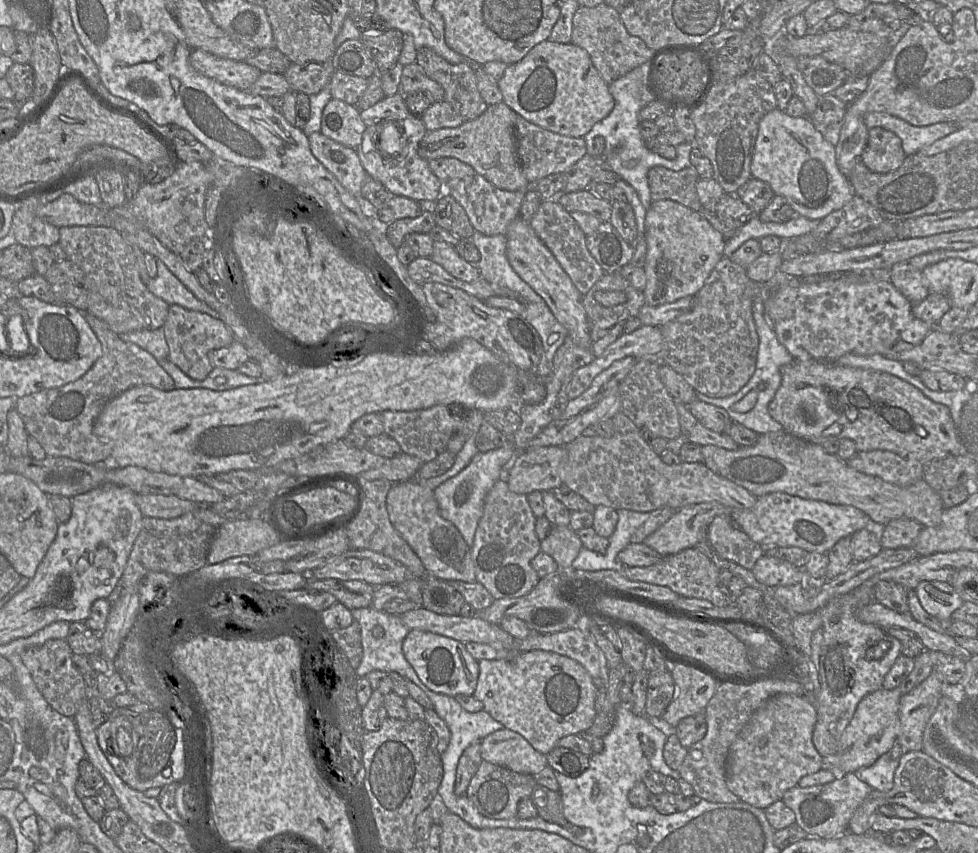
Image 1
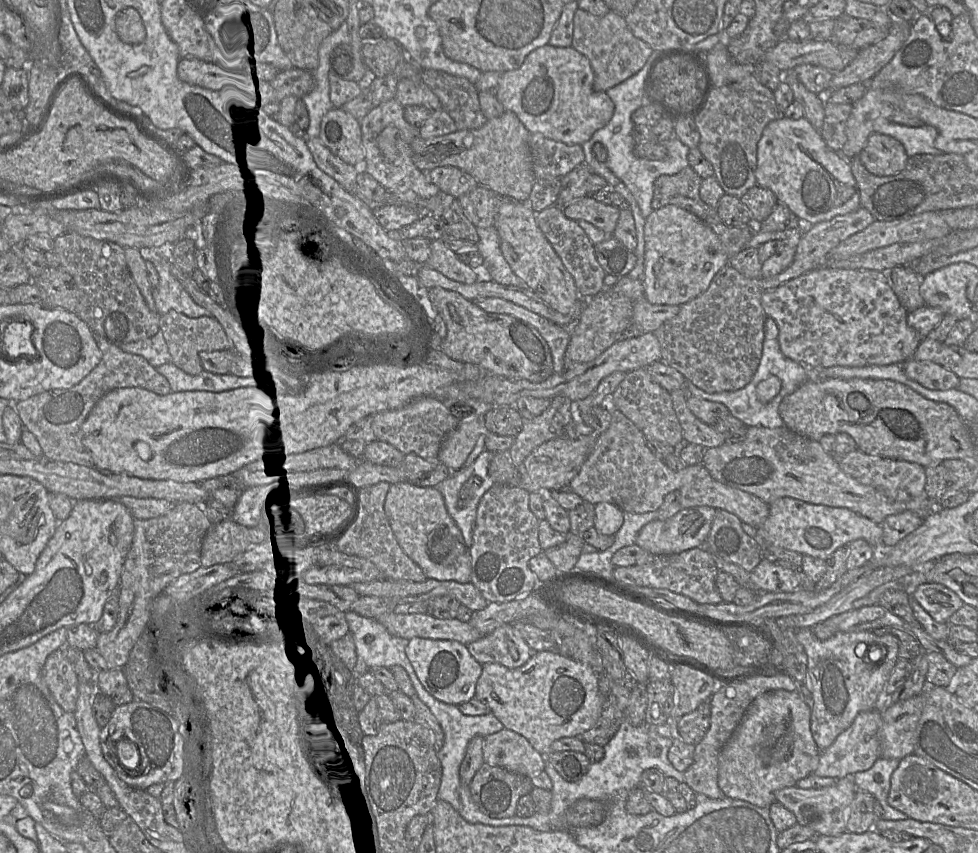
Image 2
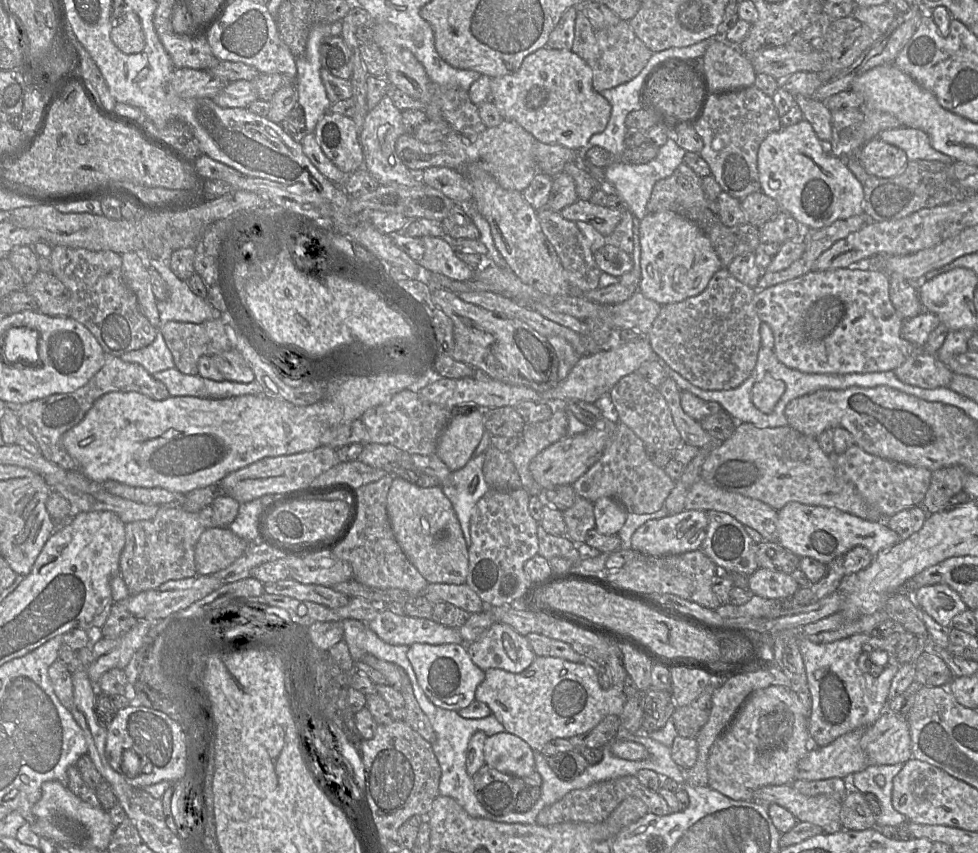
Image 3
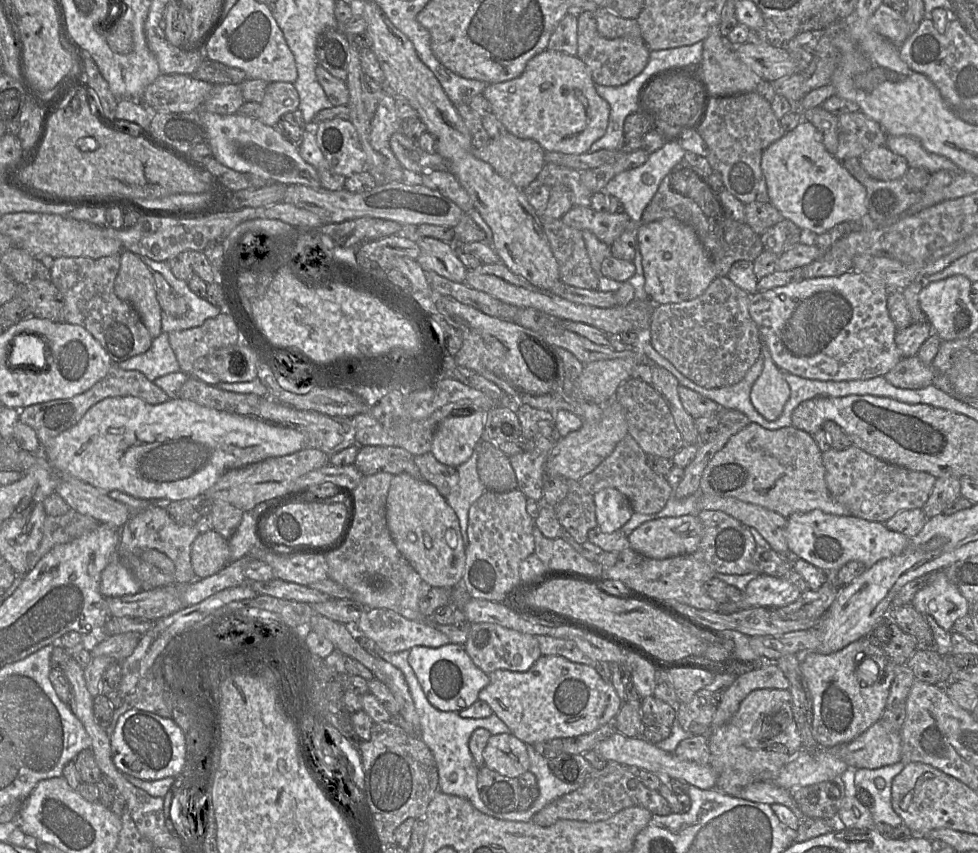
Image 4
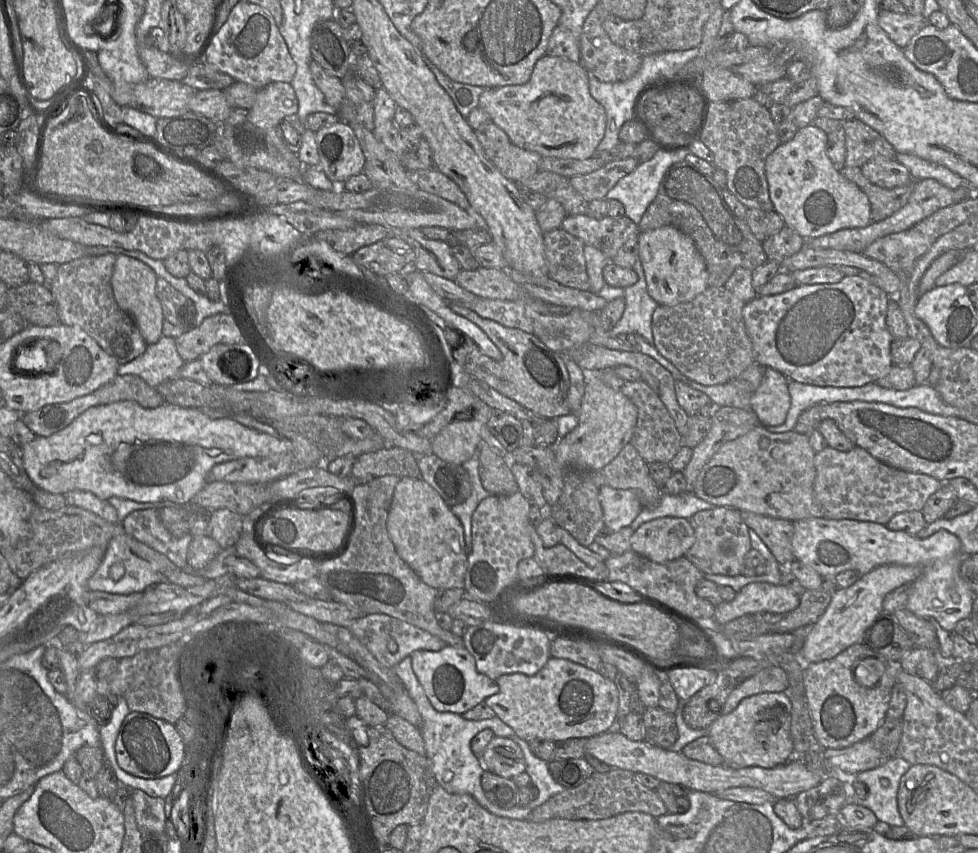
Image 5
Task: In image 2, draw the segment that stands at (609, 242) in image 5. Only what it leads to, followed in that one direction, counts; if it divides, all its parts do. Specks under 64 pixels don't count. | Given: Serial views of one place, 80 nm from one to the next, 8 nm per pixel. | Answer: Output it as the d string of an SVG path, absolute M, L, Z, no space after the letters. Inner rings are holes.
M592 195L562 206L564 215L577 222L585 220L605 234L611 235L619 219L620 209L612 204L604 204L594 199Z

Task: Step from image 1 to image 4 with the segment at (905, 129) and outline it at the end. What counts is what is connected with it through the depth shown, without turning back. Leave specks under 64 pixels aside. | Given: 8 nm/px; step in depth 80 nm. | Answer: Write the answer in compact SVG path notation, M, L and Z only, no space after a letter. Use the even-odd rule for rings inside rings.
M887 136L886 146L895 154L904 157L909 167L923 168L930 173L940 170L961 171L950 159L930 153L920 141L911 136Z

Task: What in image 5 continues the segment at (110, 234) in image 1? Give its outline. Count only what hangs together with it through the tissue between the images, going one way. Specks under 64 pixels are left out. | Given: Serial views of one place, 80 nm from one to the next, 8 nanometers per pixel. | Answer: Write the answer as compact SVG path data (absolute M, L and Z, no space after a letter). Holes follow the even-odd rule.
M115 253L85 256L60 264L49 286L56 300L59 322L81 327L102 349L124 364L143 354L148 344L134 318L122 310L115 300L111 277L117 256Z

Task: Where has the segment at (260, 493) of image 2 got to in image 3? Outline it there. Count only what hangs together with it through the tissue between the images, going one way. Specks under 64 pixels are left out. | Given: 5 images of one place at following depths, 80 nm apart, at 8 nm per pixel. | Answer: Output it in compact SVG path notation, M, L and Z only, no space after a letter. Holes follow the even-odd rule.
M268 494L249 502L240 503L238 515L229 528L250 543L257 543L257 518L263 508L262 502L275 501L280 494Z

